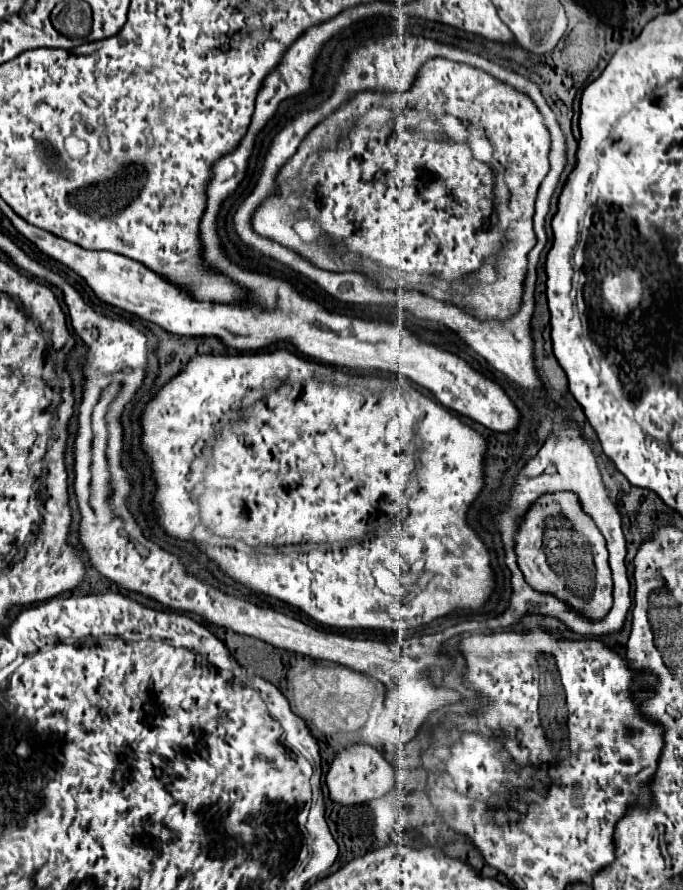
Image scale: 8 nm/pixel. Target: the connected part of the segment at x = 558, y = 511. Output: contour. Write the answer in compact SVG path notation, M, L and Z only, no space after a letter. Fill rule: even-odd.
M570 491L544 493L542 499L530 503L526 513L516 517L516 525L514 551L526 581L538 591L554 593L588 619L602 619L612 607L608 551L602 533L594 527L590 515L582 511L578 495Z

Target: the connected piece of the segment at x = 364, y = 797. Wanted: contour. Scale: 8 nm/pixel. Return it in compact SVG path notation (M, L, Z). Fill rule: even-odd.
M354 743L342 749L340 753L336 753L326 775L326 785L330 791L330 799L334 803L358 805L358 803L368 803L372 799L378 799L390 793L396 785L396 771L376 747L368 743Z

